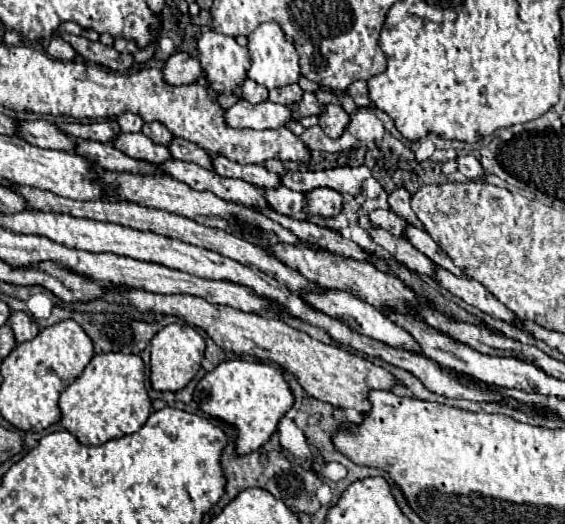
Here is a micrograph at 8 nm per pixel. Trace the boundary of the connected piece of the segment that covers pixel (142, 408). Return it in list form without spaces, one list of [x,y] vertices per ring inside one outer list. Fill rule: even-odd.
[[[94,355],[82,375],[60,393],[62,427],[84,445],[102,445],[136,433],[152,413],[152,401],[144,387],[144,361],[138,355]]]

